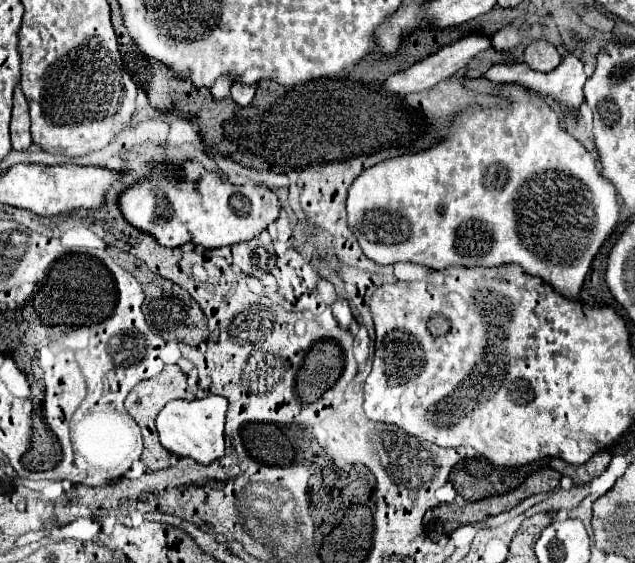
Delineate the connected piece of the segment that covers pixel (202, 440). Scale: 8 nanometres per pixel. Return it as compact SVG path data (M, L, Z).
M209 395L205 399L193 399L193 401L173 399L157 415L157 431L161 445L179 457L191 457L201 465L209 465L215 459L223 457L225 451L223 427L227 405L229 405L227 399L221 395Z

